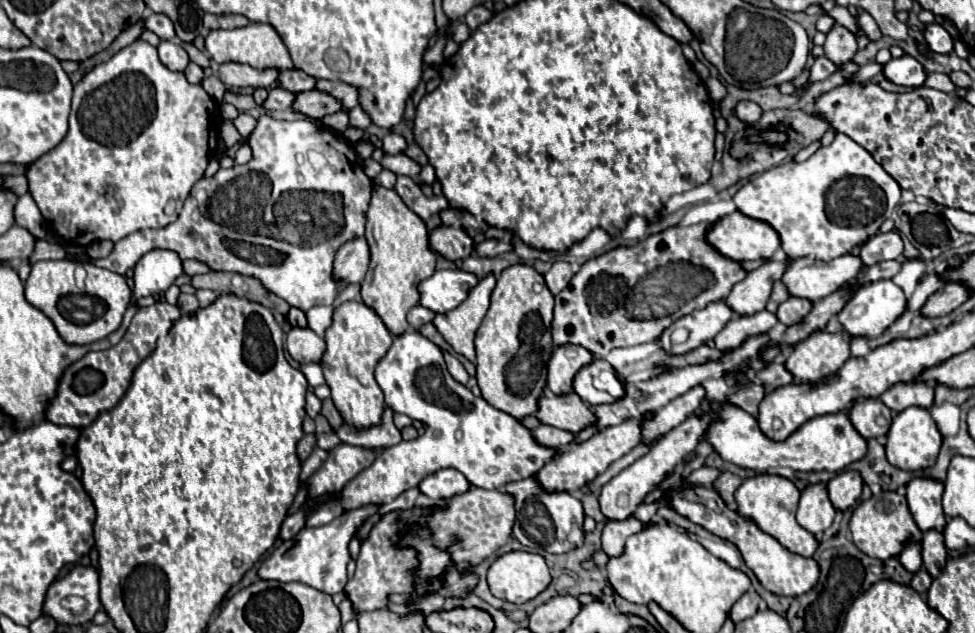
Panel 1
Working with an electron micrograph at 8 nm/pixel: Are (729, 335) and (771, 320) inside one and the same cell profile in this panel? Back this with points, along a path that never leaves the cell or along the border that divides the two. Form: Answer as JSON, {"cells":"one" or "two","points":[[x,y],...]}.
{"cells":"one","points":[[750,324]]}

